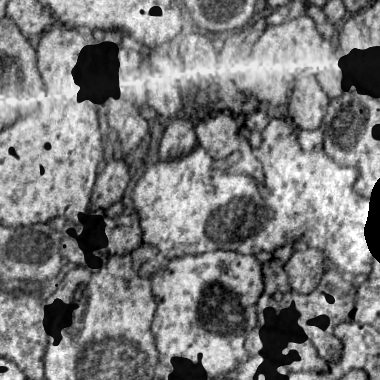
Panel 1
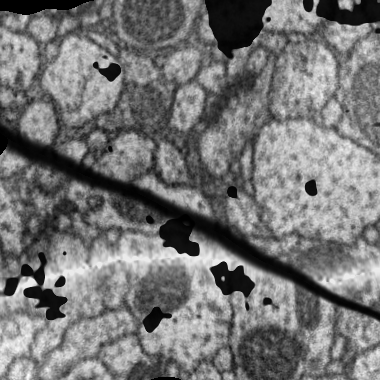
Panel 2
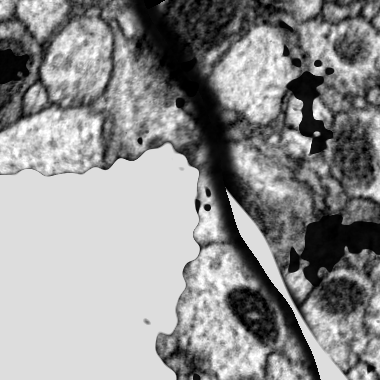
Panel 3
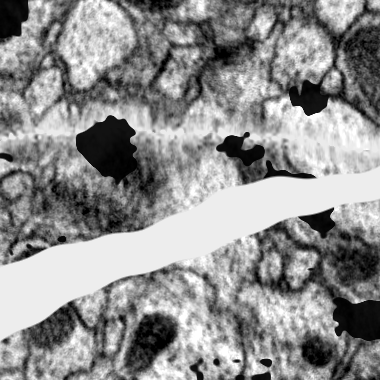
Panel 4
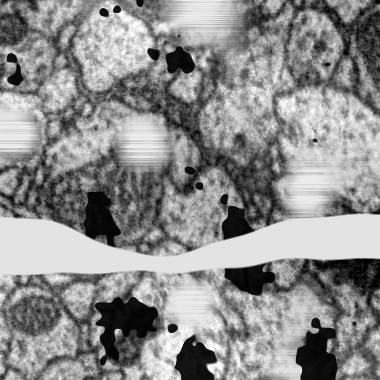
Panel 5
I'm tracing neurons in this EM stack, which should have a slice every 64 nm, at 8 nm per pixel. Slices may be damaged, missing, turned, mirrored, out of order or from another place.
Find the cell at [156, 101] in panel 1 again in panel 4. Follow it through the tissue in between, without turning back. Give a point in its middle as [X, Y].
[174, 80]

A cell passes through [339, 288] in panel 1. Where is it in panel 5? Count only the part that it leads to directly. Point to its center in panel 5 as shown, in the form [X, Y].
[42, 332]

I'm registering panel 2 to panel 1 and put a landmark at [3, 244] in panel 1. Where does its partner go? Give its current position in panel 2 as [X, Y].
[349, 259]

